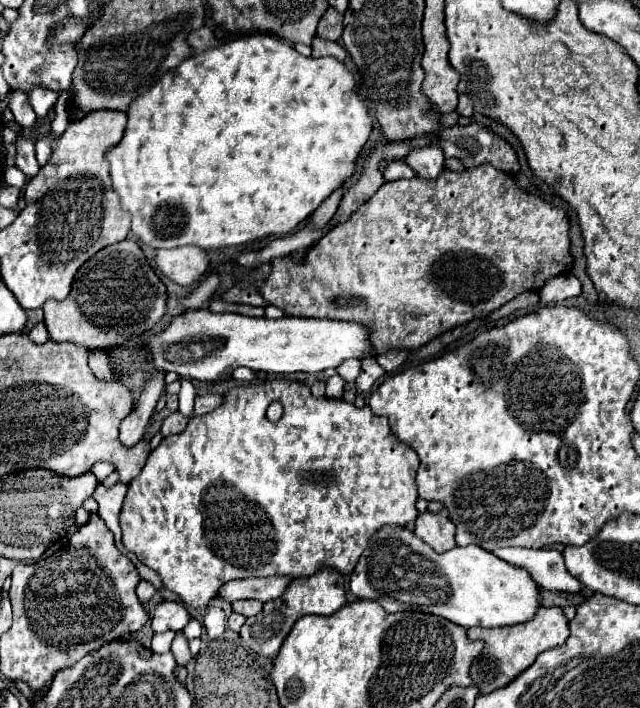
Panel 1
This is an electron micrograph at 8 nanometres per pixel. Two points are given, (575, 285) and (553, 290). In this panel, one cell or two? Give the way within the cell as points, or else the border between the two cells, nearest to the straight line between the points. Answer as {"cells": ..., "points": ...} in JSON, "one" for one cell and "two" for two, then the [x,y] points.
{"cells":"one","points":[[564,285]]}

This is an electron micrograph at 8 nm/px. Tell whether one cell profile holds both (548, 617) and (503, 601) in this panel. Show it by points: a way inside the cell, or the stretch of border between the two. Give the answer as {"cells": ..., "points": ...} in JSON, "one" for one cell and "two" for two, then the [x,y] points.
{"cells":"two","points":[[467,629],[474,628],[475,626],[483,628],[507,627],[529,622],[535,616],[540,605]]}

